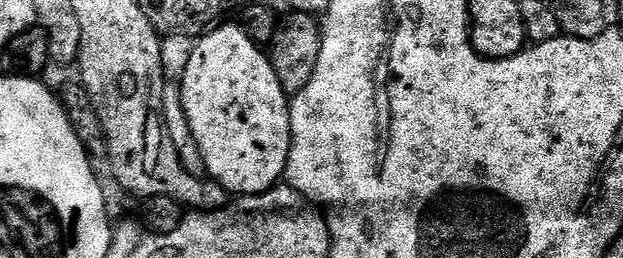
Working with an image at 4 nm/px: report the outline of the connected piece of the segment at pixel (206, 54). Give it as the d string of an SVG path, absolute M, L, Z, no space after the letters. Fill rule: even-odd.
M237 22L225 23L205 32L191 49L180 82L182 104L192 137L200 145L206 175L231 196L262 195L279 186L286 174L290 156L290 99L276 77L269 54L256 46Z

